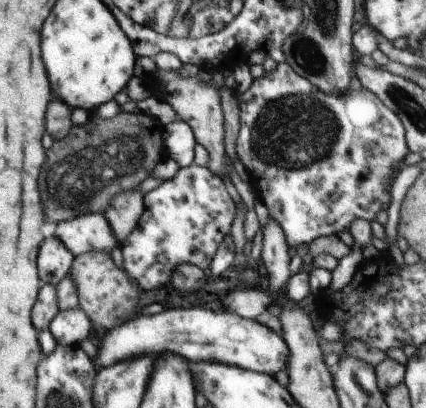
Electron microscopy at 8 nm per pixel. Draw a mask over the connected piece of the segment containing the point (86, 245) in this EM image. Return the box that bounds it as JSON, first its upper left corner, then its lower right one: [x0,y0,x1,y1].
[56,214,120,257]

